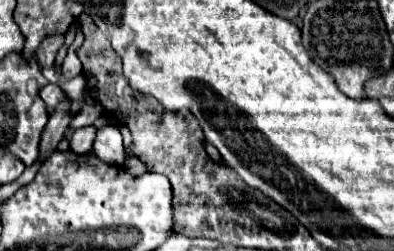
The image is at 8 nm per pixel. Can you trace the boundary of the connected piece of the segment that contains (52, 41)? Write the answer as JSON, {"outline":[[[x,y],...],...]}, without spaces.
{"outline":[[[60,34],[50,36],[48,40],[44,40],[44,44],[40,44],[40,48],[36,50],[38,64],[40,64],[42,68],[52,68],[54,60],[56,60],[56,52],[60,50],[62,44],[64,44],[64,36],[60,36]]]}

